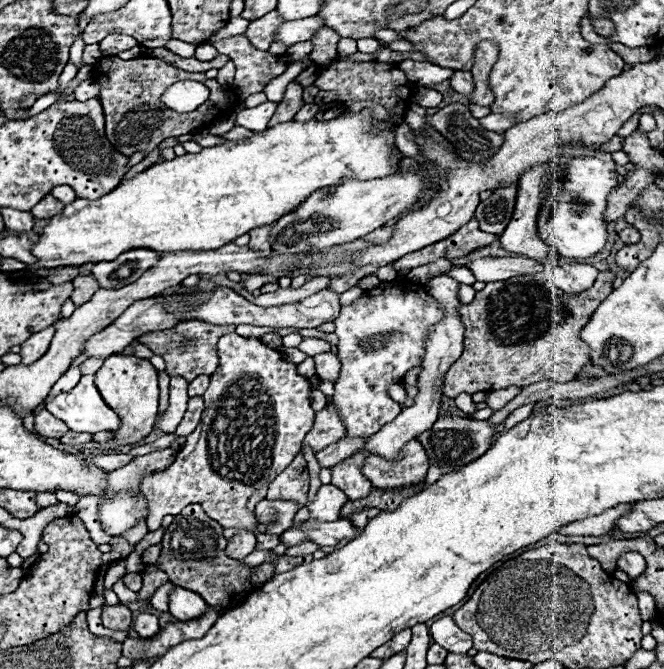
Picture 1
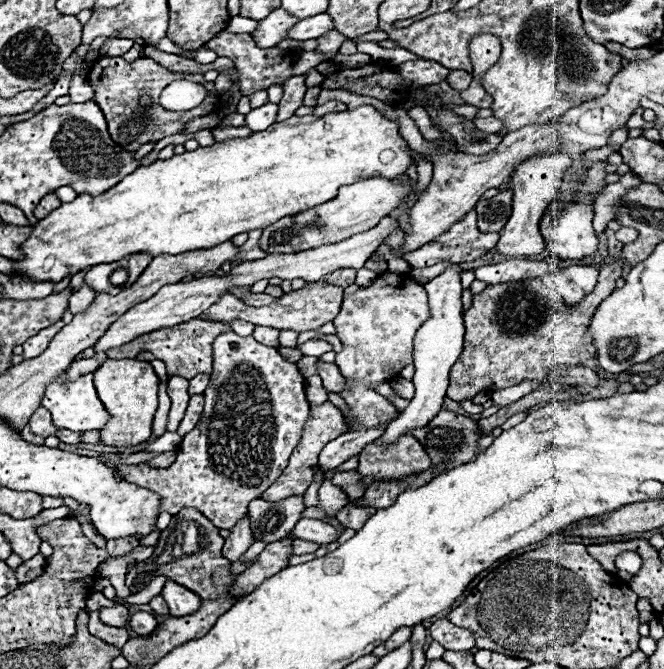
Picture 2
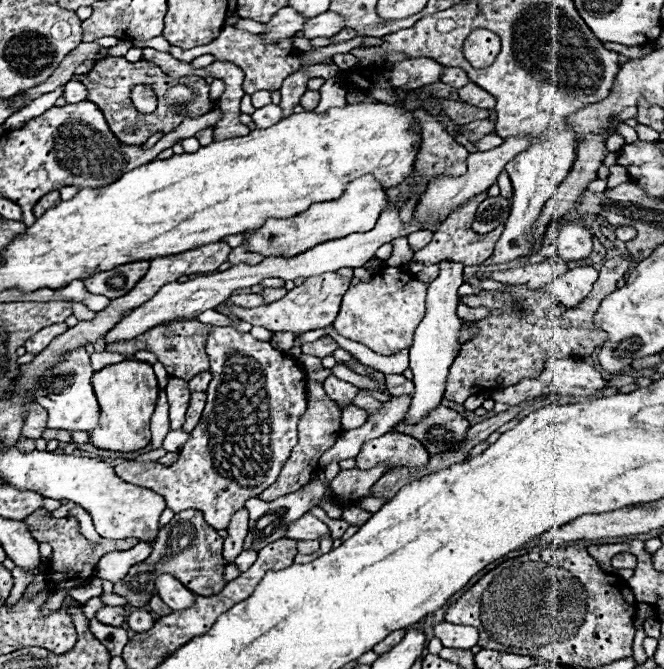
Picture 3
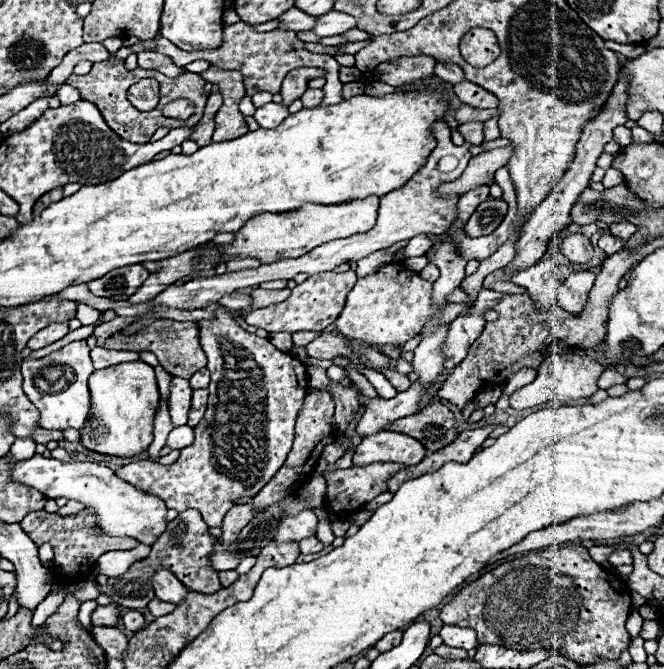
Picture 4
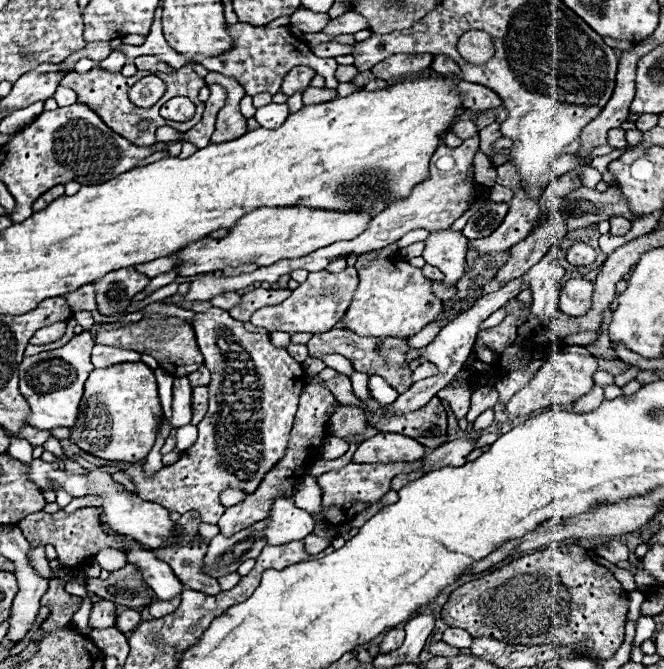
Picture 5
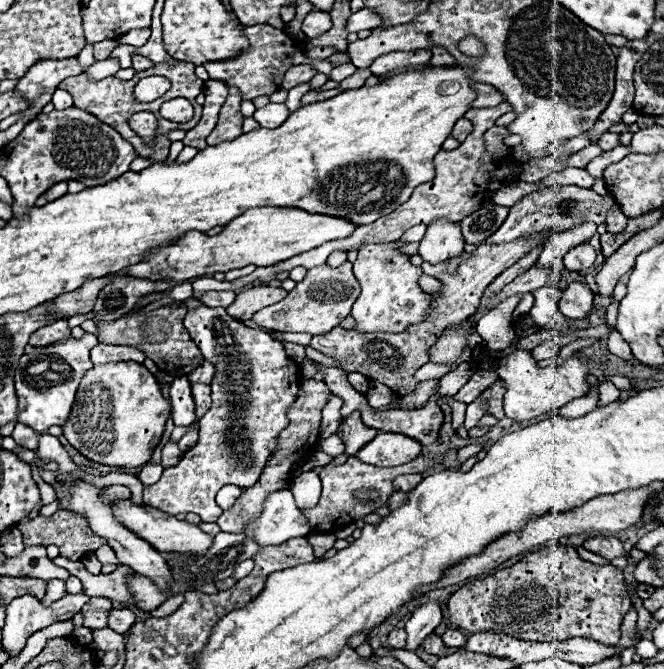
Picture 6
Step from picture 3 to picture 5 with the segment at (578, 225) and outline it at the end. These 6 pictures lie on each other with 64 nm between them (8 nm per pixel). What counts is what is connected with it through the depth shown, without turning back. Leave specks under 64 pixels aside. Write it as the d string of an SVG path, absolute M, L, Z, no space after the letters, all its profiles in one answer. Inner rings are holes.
M576 240L576 242L572 242L570 248L566 250L566 258L568 258L568 262L574 264L574 266L588 266L588 264L594 262L596 252L594 252L594 248L592 248L590 244Z

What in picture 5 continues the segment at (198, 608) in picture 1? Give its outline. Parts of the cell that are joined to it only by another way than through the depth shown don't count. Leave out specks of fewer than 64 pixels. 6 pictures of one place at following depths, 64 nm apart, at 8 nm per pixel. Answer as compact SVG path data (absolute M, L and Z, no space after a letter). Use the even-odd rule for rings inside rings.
M136 542L130 550L124 552L128 554L128 562L136 564L138 570L144 574L144 580L156 592L158 600L172 600L182 594L184 586L178 582L172 568L166 562L158 560L152 550L144 550L142 544Z

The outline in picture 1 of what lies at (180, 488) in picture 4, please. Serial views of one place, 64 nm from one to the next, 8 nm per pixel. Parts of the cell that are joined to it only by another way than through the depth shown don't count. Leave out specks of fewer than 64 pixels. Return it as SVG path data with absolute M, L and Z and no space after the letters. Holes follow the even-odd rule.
M226 334L218 340L218 356L220 364L210 376L210 388L204 394L206 408L198 430L186 438L184 448L176 454L170 468L146 474L140 484L140 490L148 500L148 530L158 530L166 514L180 514L188 504L202 504L204 512L224 528L246 528L254 532L258 538L255 549L276 548L280 538L258 530L254 508L256 502L266 498L268 484L296 458L304 436L312 428L312 388L308 378L296 372L296 364L286 362L278 350L268 348L258 338Z

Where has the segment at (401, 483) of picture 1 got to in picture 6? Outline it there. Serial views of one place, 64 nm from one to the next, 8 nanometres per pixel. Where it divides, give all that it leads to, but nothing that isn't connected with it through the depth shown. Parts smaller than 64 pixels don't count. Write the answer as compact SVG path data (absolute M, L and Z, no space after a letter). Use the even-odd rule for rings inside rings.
M380 432L364 448L358 450L356 458L362 462L372 462L372 466L398 466L418 458L422 454L422 444L394 432Z

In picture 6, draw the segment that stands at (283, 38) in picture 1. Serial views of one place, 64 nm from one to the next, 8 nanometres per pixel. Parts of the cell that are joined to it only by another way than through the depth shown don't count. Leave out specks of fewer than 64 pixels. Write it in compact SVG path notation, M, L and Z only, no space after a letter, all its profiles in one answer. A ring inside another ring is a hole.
M358 10L346 20L346 32L360 32L360 30L374 30L380 26L378 14L370 10Z

